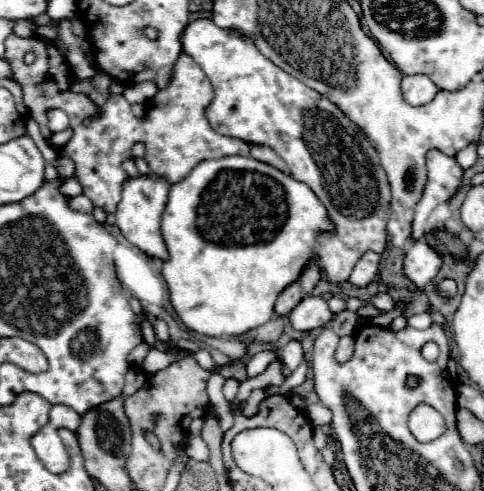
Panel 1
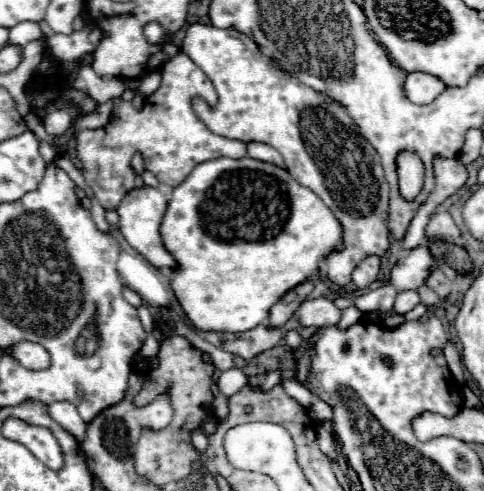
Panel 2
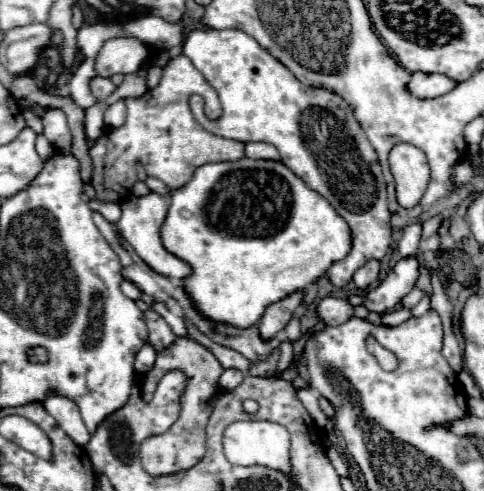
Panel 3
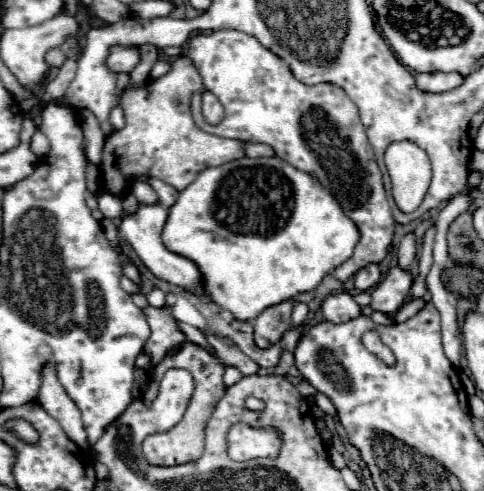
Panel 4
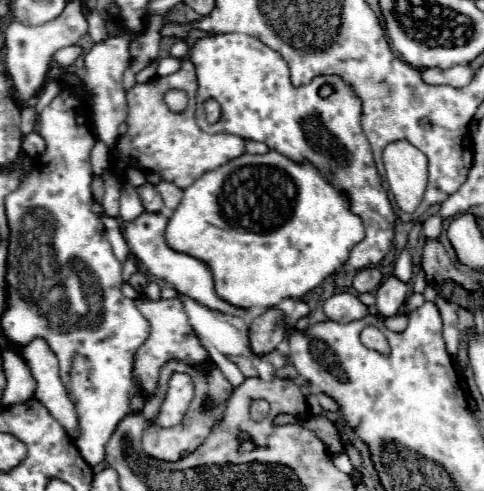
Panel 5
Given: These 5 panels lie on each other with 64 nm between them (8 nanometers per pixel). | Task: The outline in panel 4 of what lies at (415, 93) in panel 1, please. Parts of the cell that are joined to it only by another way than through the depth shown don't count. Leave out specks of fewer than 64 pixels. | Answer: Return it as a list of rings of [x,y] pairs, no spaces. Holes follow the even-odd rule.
[[[426,72],[416,74],[416,84],[420,90],[426,92],[442,92],[448,88],[456,88],[464,82],[464,76],[460,72]]]

